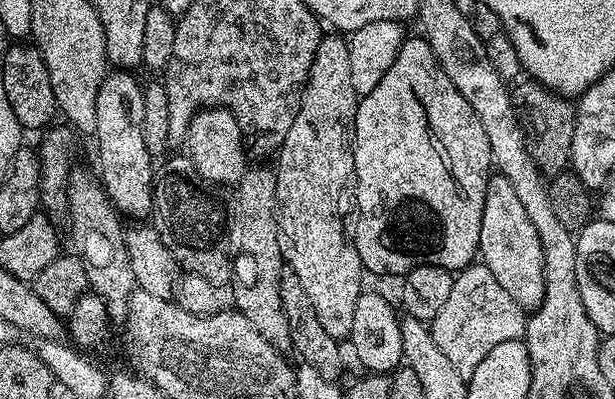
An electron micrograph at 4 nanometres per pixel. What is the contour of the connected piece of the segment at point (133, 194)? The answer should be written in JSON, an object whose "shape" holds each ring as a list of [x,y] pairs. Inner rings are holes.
{"shape":[[[129,71],[106,72],[99,87],[99,99],[96,100],[97,119],[97,165],[101,168],[99,180],[105,186],[118,213],[129,219],[145,219],[153,211],[153,175],[155,158],[149,154],[143,144],[143,99],[144,88],[133,78]]]}

